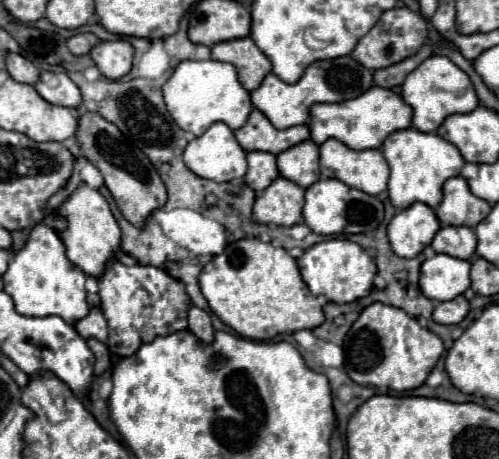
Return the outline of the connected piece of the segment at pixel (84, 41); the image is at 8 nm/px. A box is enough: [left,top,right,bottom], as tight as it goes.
[68,32,100,54]

